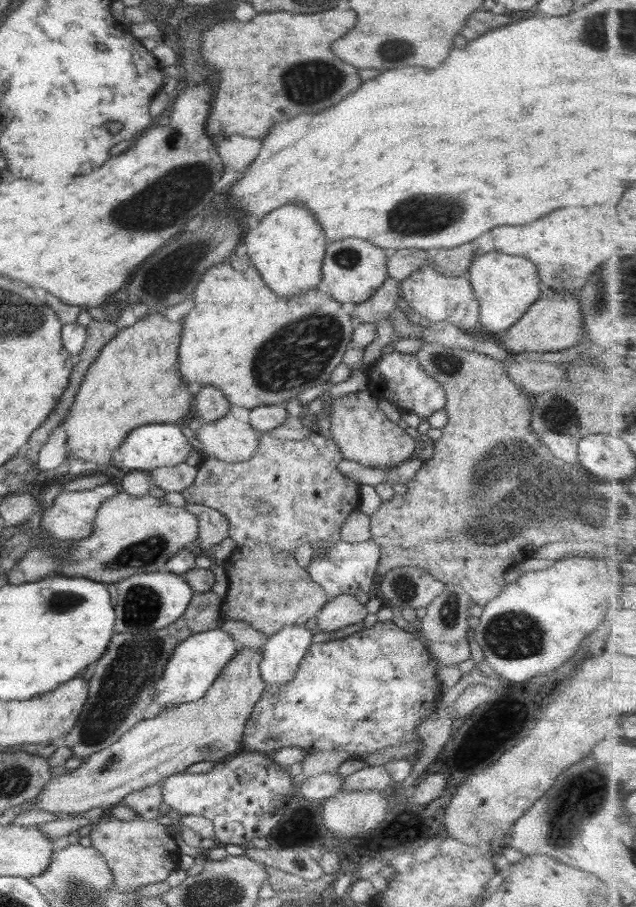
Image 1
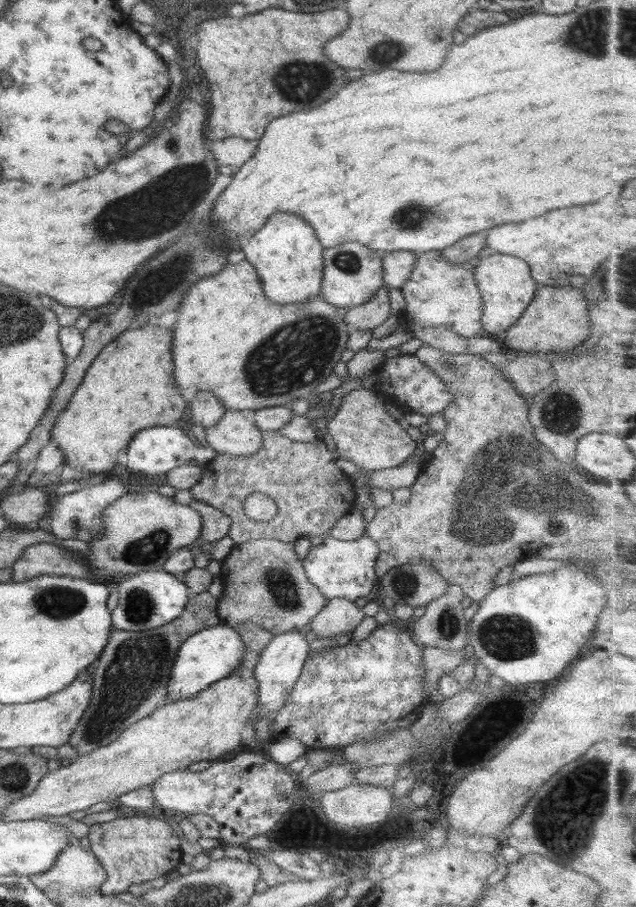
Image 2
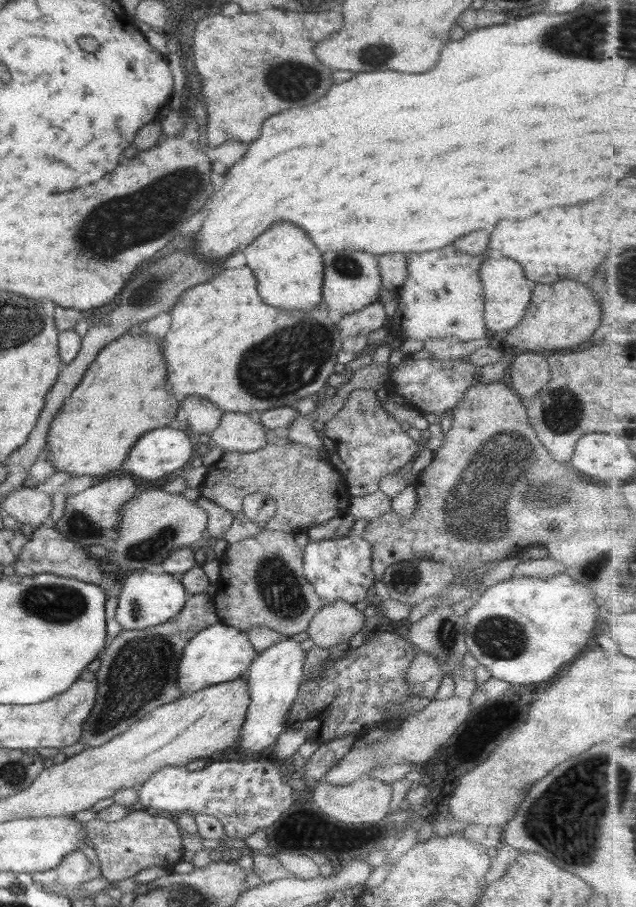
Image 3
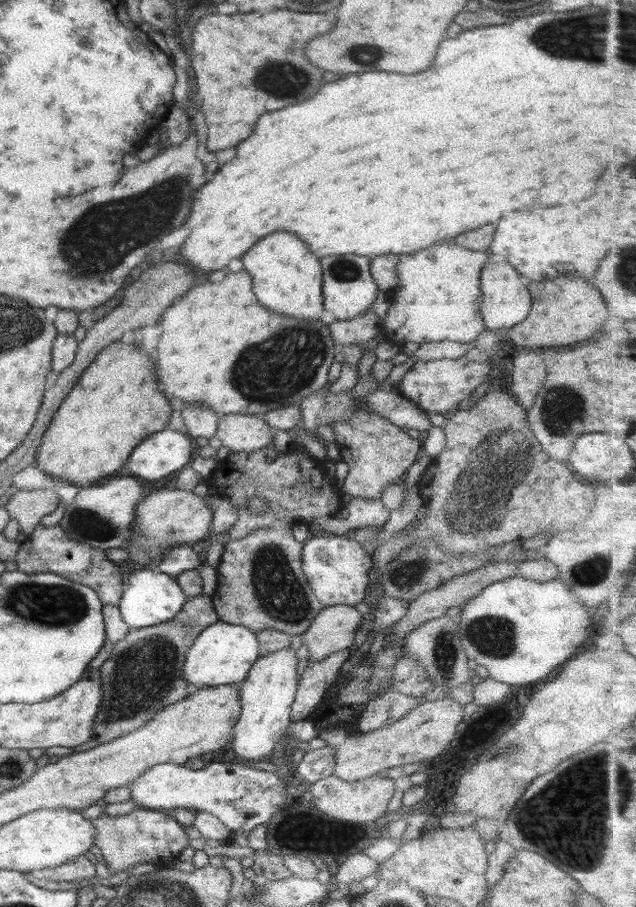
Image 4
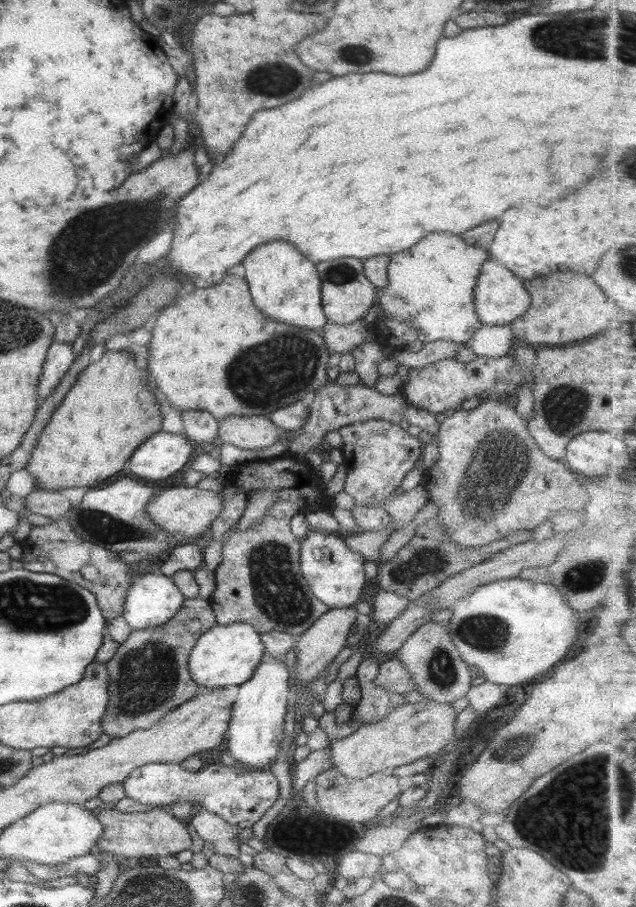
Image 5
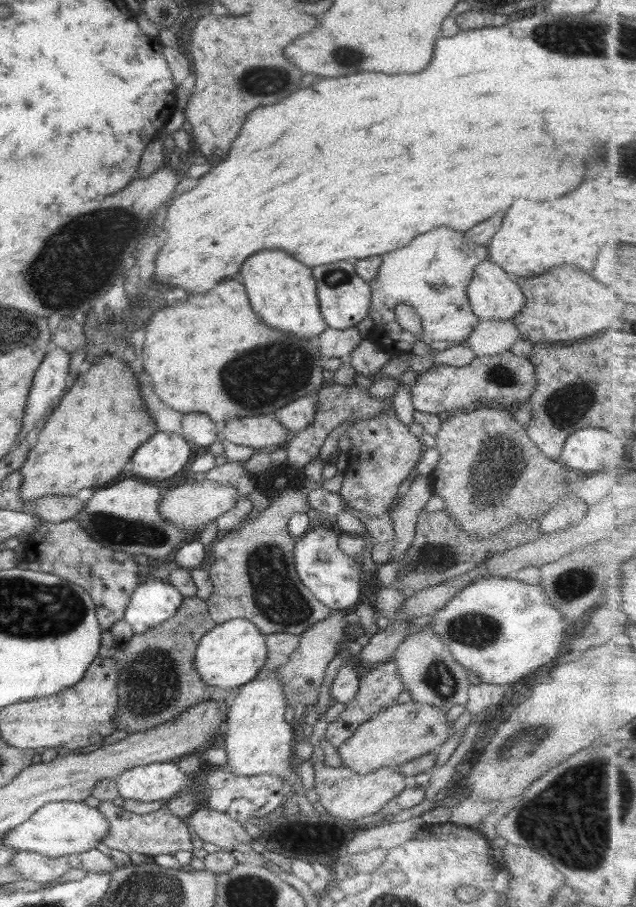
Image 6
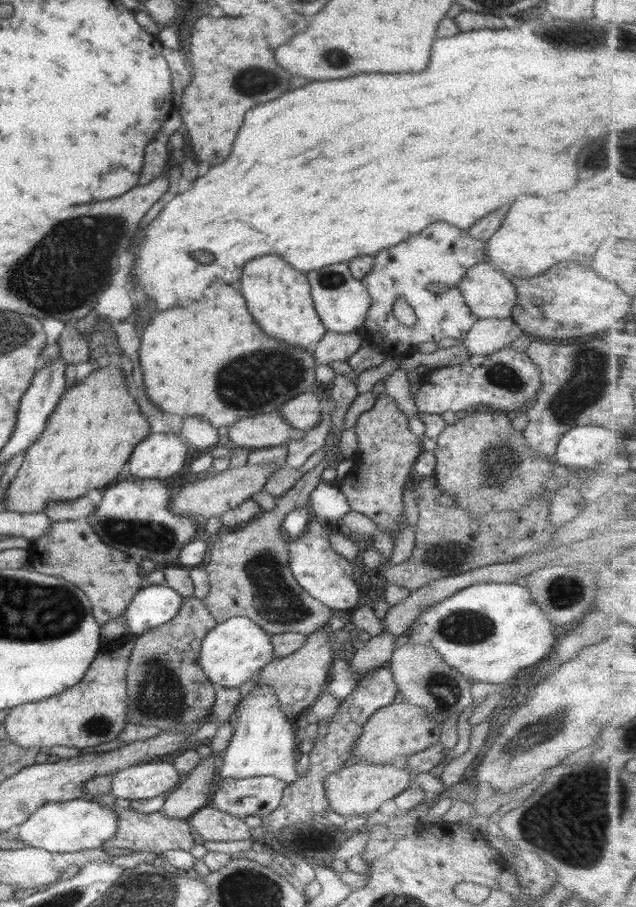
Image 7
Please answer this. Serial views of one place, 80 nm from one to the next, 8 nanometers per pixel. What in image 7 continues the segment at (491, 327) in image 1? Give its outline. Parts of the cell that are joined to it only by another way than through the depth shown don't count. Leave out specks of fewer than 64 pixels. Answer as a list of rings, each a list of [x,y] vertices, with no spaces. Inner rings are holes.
[[[487,261],[471,266],[457,287],[478,319],[511,318],[517,305],[515,286]]]

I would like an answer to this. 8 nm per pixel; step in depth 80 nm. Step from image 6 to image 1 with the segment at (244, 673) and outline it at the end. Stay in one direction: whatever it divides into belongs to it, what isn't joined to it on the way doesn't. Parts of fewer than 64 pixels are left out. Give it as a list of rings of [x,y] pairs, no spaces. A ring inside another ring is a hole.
[[[219,627],[189,636],[173,650],[162,678],[155,684],[153,700],[164,708],[200,700],[239,649],[235,640]]]

